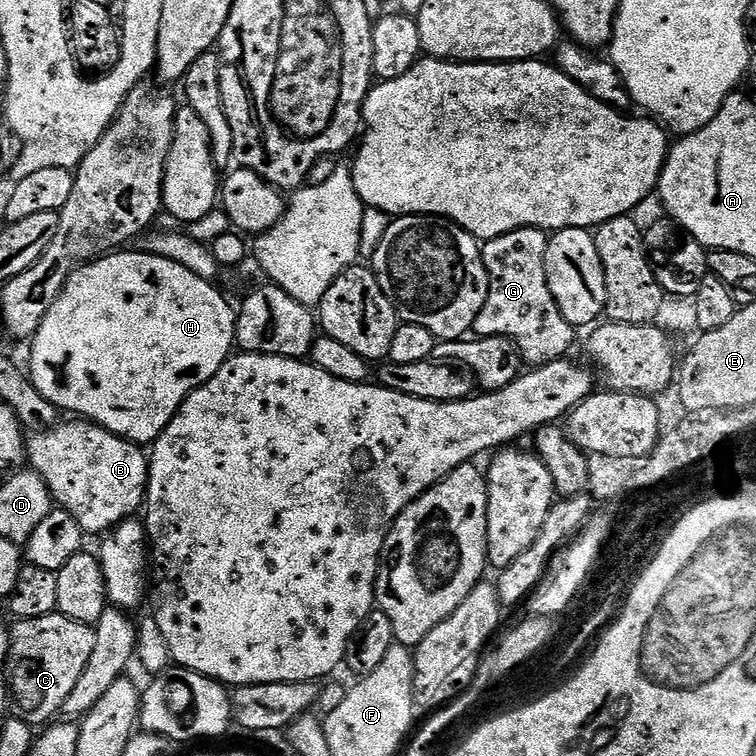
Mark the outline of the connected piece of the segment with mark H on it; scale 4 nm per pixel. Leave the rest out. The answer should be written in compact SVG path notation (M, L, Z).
M117 250L109 255L99 257L87 264L80 265L76 271L70 274L66 286L58 294L54 306L46 310L46 318L42 318L42 326L38 326L35 336L30 341L32 357L26 363L26 371L32 377L34 386L42 398L57 408L57 410L68 411L85 420L91 420L99 424L107 432L121 436L124 440L131 440L134 444L141 446L151 445L166 430L166 426L174 418L174 414L182 406L182 402L198 386L202 386L226 363L229 356L233 355L236 344L236 313L237 309L219 292L213 281L206 278L198 278L191 270L186 270L178 262L170 262L170 258L158 258L149 252L139 250Z

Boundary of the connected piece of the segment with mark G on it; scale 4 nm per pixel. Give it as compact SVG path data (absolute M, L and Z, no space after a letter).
M519 228L482 244L488 271L488 297L482 314L476 319L475 335L505 336L507 340L513 340L521 361L528 366L565 359L578 336L577 329L562 318L562 310L558 310L558 302L554 302L554 294L550 294L546 282L549 239L549 233L540 228Z

